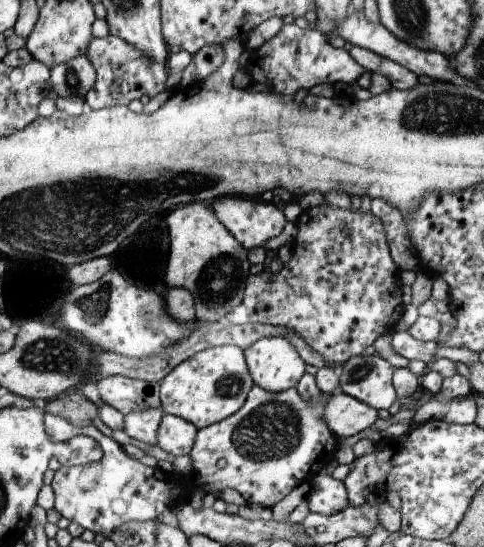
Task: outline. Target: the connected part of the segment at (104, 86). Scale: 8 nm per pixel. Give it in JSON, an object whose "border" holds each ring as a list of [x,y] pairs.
{"border":[[[109,34],[103,38],[91,39],[85,56],[96,71],[93,89],[90,89],[84,97],[87,109],[96,111],[117,105],[127,106],[133,99],[141,99],[143,95],[152,98],[167,89],[165,85],[169,75],[167,66],[147,59],[147,55],[143,55],[120,37]]]}

